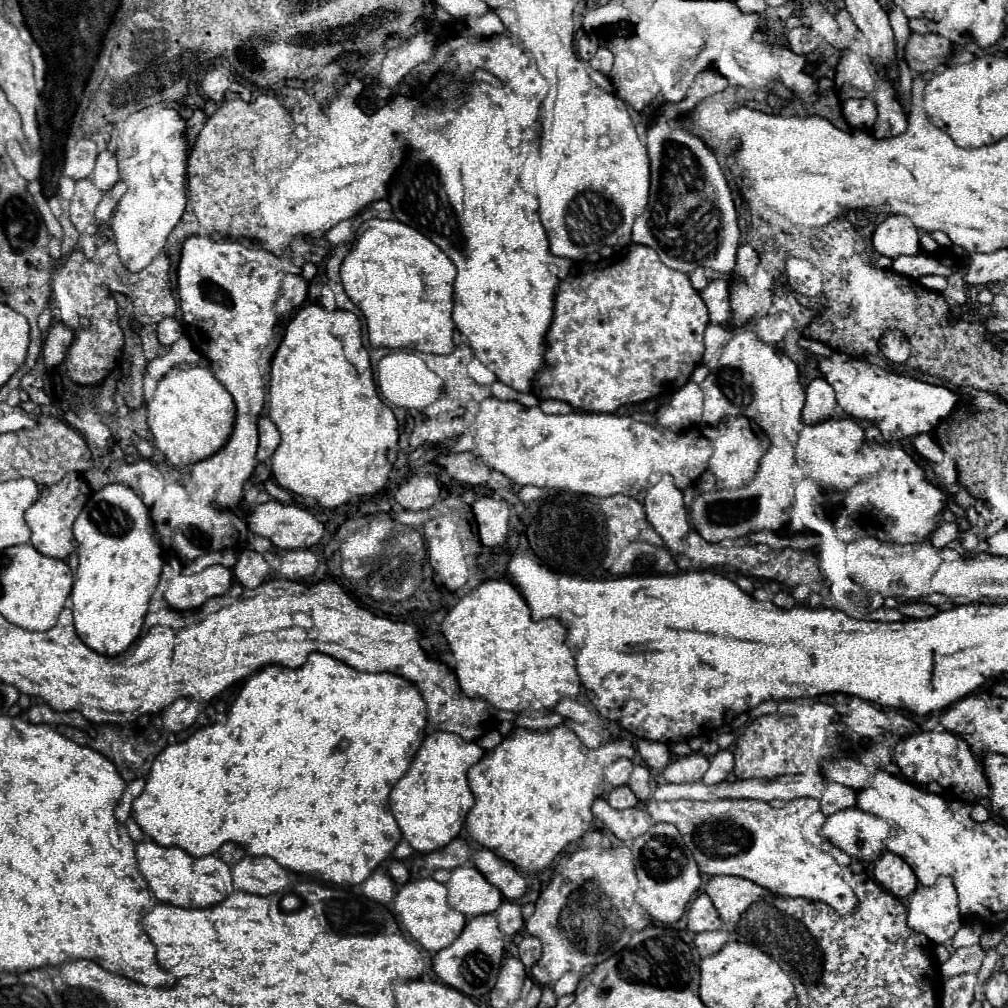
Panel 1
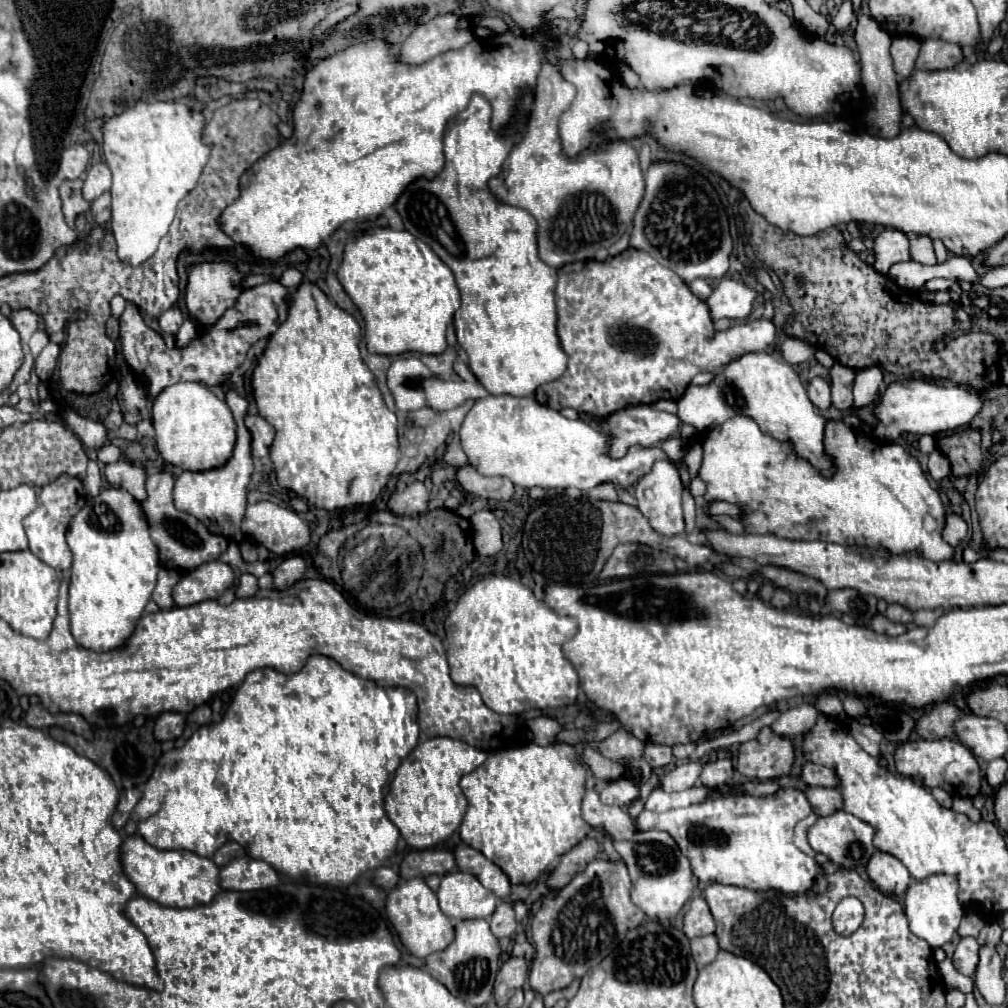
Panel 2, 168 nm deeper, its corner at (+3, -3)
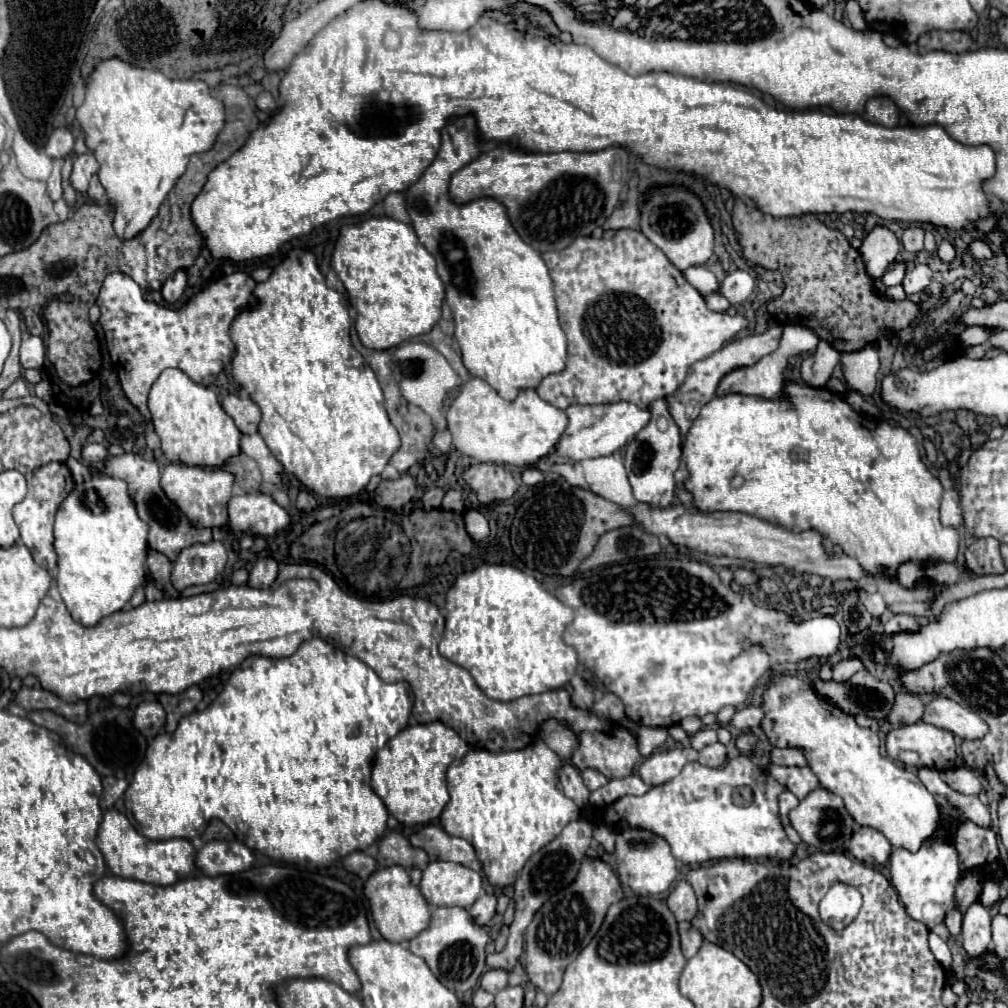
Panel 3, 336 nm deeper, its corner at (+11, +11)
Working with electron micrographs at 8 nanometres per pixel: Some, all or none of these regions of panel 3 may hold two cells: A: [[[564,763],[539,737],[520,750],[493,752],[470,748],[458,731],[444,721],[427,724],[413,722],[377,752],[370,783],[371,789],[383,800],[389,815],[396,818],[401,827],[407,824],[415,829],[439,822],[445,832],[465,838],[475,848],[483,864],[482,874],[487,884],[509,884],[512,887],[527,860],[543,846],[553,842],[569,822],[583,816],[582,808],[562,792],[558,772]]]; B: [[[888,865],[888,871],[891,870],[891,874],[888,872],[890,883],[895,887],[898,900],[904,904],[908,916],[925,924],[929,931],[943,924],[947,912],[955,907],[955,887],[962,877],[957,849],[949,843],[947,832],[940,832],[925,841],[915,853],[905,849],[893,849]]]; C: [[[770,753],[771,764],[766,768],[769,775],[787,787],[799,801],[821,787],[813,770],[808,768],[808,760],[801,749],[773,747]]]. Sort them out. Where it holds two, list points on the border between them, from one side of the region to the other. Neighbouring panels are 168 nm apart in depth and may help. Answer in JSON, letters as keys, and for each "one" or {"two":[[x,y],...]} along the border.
{"A":{"two":[[470,749],[446,769],[449,799],[442,809],[439,821]]},"B":"one","C":{"two":[[771,763],[787,766],[807,766]]}}

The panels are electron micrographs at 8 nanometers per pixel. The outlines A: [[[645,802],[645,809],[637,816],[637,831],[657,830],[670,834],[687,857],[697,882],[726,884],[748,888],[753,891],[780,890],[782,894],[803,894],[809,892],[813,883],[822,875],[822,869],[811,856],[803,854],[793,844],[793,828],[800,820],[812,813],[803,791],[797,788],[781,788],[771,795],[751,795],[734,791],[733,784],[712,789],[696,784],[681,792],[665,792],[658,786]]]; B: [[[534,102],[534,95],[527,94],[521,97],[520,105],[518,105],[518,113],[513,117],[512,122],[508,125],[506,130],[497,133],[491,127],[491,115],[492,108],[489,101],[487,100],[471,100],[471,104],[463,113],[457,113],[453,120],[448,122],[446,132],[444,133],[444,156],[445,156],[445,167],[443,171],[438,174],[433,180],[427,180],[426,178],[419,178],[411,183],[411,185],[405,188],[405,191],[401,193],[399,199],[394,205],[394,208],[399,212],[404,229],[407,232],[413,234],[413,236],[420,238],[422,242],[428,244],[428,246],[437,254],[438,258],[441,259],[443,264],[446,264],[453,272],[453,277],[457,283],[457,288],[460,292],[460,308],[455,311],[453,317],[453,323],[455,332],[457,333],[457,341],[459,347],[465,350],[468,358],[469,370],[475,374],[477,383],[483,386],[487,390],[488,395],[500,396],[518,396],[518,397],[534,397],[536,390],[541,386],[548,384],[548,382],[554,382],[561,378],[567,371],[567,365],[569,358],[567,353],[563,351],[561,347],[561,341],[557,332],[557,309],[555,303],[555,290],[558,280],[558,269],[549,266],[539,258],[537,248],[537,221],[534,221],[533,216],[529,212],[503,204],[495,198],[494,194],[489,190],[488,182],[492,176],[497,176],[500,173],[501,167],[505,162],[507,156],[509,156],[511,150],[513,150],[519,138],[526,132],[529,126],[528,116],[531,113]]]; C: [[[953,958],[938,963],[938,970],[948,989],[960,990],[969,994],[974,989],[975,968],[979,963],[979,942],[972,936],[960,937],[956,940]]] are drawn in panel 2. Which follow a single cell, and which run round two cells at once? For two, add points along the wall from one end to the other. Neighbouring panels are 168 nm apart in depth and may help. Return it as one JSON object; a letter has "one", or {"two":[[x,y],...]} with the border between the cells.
{"A":{"two":[[710,789],[704,800],[688,805],[664,811],[644,809]]},"B":"one","C":{"two":[[952,959],[951,961],[958,971],[973,977]]}}

